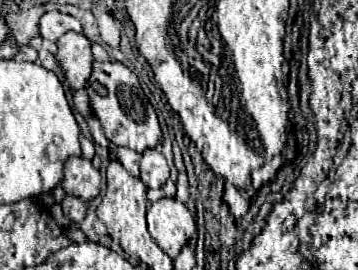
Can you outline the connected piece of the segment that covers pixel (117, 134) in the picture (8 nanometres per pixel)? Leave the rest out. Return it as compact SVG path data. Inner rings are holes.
M109 59L109 61L93 61L93 71L87 83L87 93L91 99L91 111L93 115L99 119L105 135L109 141L113 141L115 145L123 145L129 147L133 151L143 153L145 149L153 149L159 141L161 141L161 127L157 121L157 115L149 103L149 99L145 97L139 79L119 61ZM93 83L101 83L107 87L107 95L99 97L93 91Z

